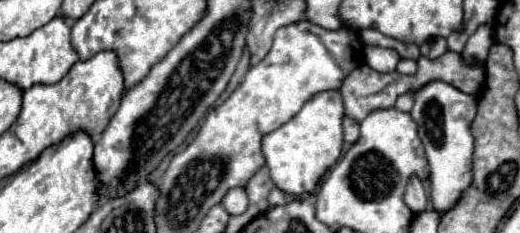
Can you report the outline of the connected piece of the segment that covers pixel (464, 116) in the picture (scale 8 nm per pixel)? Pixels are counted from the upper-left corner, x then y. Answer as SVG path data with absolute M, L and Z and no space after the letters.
M432 81L414 95L410 115L418 123L418 135L430 163L430 205L440 215L448 213L472 183L474 137L470 133L470 123L476 117L476 107L478 103L474 95L462 93L444 81Z

